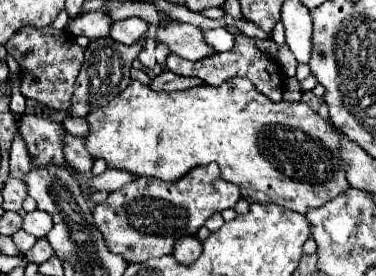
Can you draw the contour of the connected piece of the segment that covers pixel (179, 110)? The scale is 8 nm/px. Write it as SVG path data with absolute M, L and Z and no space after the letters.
M241 77L225 81L219 87L201 85L201 87L191 87L191 89L185 89L185 91L171 91L171 93L167 93L167 91L153 91L149 85L143 85L139 81L131 81L125 91L121 91L113 101L109 101L109 105L91 111L87 115L87 123L89 123L89 133L85 135L85 147L87 147L89 155L93 159L105 159L109 169L121 169L121 171L127 171L127 173L133 173L133 175L139 175L139 177L145 175L145 177L157 177L161 181L177 181L187 171L191 171L193 167L207 165L207 163L215 161L215 163L219 163L219 167L223 171L223 177L227 177L227 181L239 185L241 187L241 195L249 203L277 203L277 205L293 209L293 211L297 211L301 215L305 215L307 209L311 209L311 207L319 207L319 205L327 203L329 199L337 197L339 193L343 193L349 187L349 183L345 179L345 165L343 165L343 161L341 161L341 157L337 153L337 147L339 147L337 133L327 125L327 121L323 121L313 109L309 109L309 105L305 105L301 101L299 103L287 103L287 101L271 103L263 93L259 93L259 91L255 91L251 87L251 81L241 79Z

